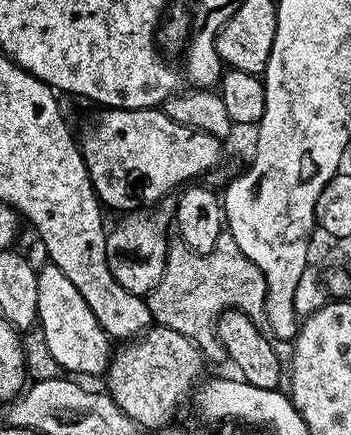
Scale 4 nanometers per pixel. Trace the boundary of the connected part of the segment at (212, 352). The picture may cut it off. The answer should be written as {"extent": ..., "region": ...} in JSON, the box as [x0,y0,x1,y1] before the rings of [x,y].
{"extent":[146,233,268,364],"region":[[[224,233],[217,237],[215,248],[204,255],[190,251],[181,241],[172,242],[167,249],[167,264],[161,273],[161,281],[157,281],[157,285],[151,290],[150,295],[146,296],[146,300],[147,308],[151,310],[152,320],[158,326],[177,329],[177,333],[189,337],[189,341],[199,346],[199,351],[208,364],[226,364],[227,354],[215,331],[215,324],[219,322],[219,316],[223,312],[232,309],[243,311],[252,317],[262,316],[268,301],[267,282],[261,269],[257,269],[257,265],[253,265],[253,261],[249,261],[249,257],[241,253],[237,241],[233,241],[231,234]]]}

